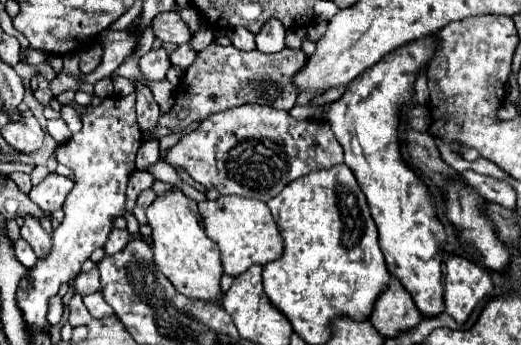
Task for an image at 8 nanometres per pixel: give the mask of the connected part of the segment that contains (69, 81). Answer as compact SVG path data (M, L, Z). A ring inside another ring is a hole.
M58 74L52 82L50 82L50 90L54 96L58 96L64 90L78 90L78 80L74 80L72 76L66 74Z

